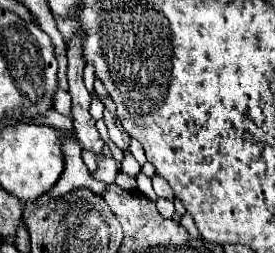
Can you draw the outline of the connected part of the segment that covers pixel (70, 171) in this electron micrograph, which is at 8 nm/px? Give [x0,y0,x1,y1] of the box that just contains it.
[36,134,104,206]

